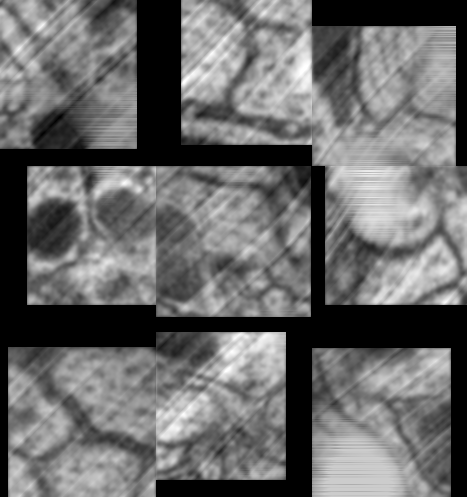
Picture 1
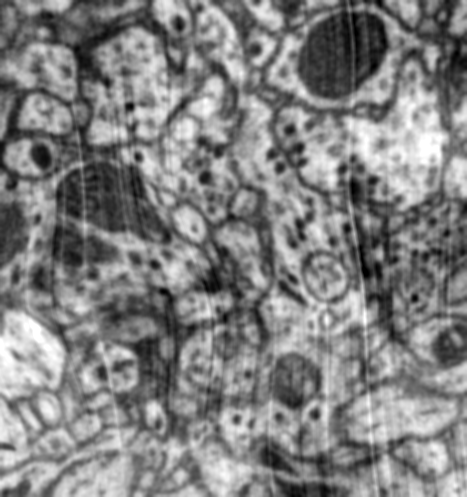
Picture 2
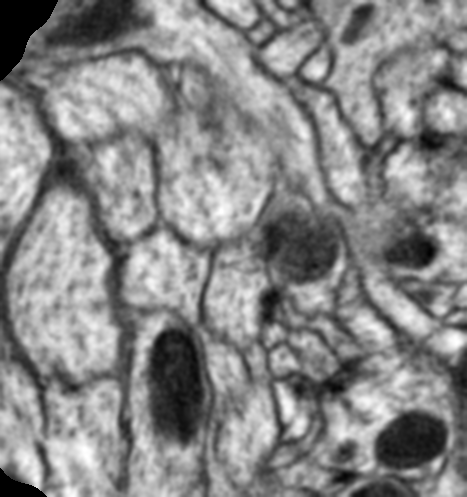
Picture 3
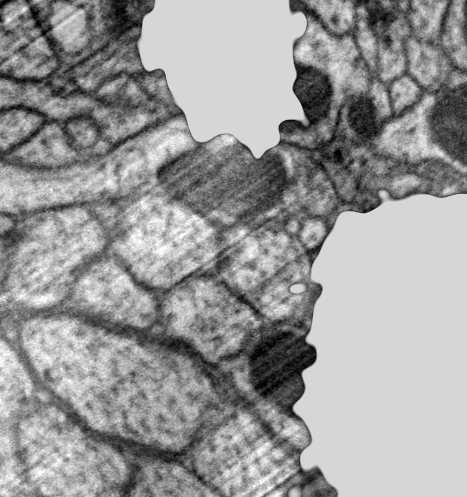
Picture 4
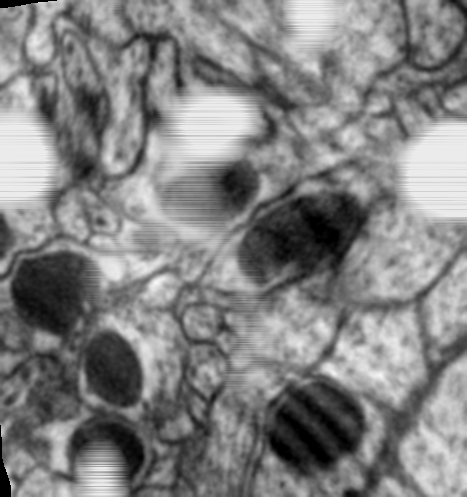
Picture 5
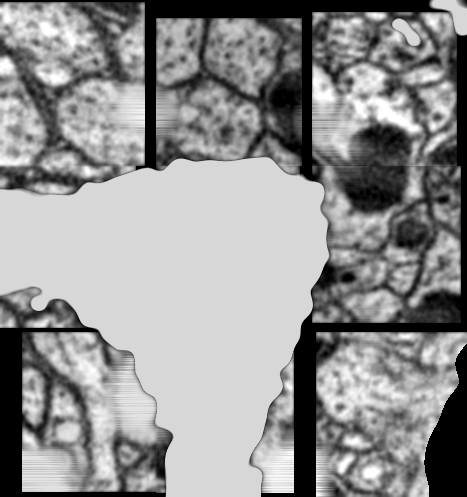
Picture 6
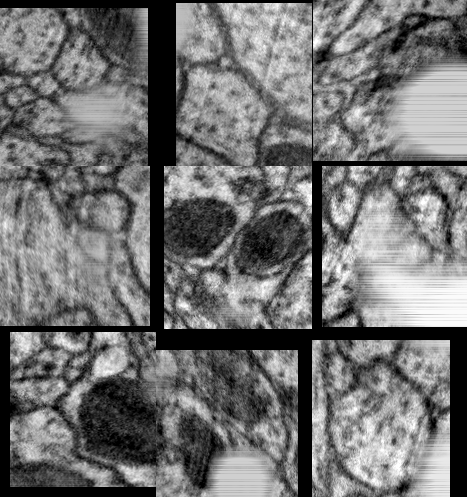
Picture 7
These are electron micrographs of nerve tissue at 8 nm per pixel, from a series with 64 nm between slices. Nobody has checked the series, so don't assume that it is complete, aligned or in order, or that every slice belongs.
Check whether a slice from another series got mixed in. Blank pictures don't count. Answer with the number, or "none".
2

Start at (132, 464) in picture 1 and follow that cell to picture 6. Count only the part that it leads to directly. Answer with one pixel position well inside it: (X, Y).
(232, 45)

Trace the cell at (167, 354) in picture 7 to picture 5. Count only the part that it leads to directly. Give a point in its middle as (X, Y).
(361, 132)

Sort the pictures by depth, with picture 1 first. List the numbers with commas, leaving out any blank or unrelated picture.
1, 3, 7, 5, 6, 4

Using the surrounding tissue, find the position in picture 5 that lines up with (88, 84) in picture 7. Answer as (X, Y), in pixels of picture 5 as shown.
(251, 391)

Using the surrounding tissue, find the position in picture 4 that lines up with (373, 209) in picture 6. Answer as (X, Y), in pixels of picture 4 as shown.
(329, 86)

